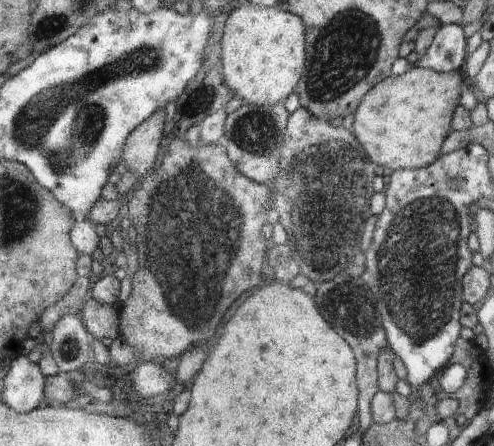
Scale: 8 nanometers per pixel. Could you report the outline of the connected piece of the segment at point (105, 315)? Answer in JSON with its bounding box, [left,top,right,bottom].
[79,297,120,339]

